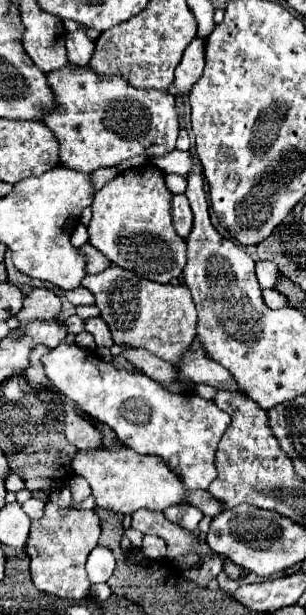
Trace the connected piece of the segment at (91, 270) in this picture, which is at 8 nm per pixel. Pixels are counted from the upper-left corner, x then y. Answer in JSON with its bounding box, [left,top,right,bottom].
[79,243,111,275]

